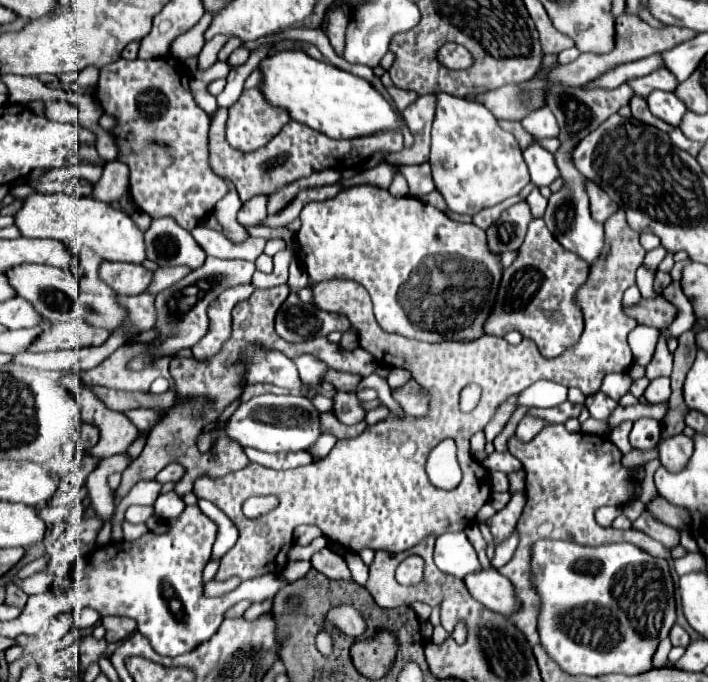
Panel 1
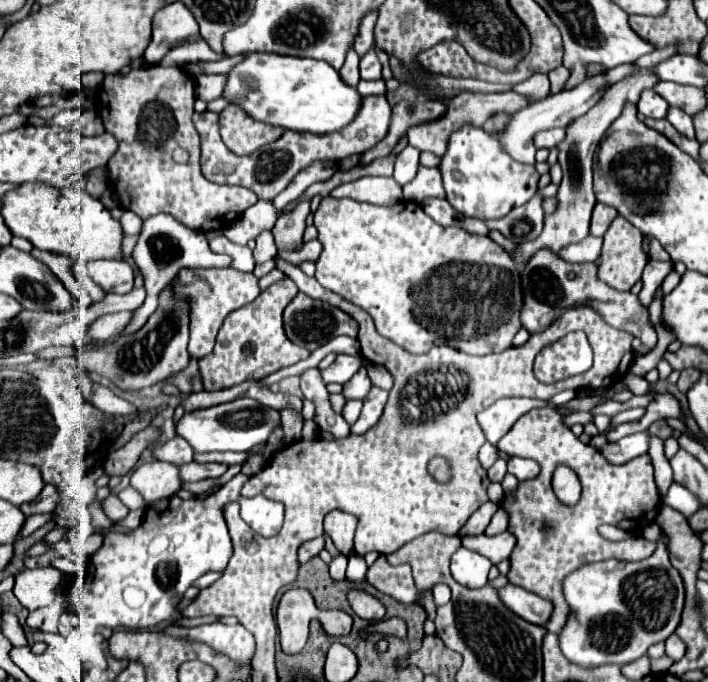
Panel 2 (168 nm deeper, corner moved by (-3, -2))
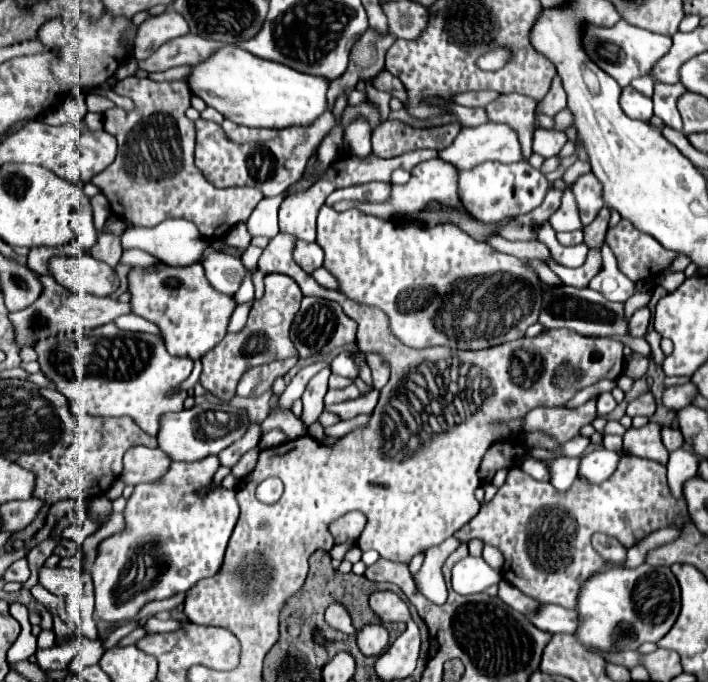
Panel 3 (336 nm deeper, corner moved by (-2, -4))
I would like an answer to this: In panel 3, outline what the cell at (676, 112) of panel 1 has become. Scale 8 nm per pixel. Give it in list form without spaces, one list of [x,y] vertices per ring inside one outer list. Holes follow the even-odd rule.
[[[626,86],[622,90],[622,110],[636,120],[650,120],[652,118],[652,98],[640,94],[632,86]]]

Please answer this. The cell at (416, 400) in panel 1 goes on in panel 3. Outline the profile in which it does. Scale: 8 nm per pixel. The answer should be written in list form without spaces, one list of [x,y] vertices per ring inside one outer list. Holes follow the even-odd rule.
[[[366,354],[366,360],[368,360],[368,366],[370,366],[370,370],[372,370],[374,388],[380,390],[380,388],[388,382],[388,376],[390,376],[388,364],[386,364],[378,354]]]

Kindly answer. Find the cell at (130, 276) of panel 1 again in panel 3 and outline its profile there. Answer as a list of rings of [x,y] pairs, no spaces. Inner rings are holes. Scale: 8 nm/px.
[[[90,254],[78,257],[53,257],[48,262],[52,277],[72,294],[110,296],[118,290],[120,280],[112,266],[92,258]]]

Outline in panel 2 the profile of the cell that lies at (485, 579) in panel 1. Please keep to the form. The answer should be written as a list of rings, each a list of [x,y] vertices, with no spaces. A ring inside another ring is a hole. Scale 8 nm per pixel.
[[[507,584],[505,588],[499,590],[499,596],[509,610],[513,610],[517,616],[521,616],[523,620],[527,620],[531,624],[543,626],[553,614],[553,604],[551,602],[539,598],[537,594],[527,592],[525,588]]]

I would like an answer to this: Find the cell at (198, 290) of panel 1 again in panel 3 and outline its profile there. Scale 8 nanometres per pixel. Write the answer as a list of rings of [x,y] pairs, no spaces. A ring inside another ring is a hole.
[[[114,324],[100,326],[98,330],[88,330],[74,338],[64,338],[62,344],[58,342],[58,338],[50,338],[50,342],[42,342],[42,346],[36,346],[34,350],[38,352],[38,362],[42,372],[68,398],[70,408],[74,406],[74,402],[82,402],[84,412],[94,416],[130,416],[150,436],[158,434],[160,418],[164,414],[182,410],[186,392],[180,392],[174,396],[168,396],[168,392],[178,384],[182,384],[194,368],[194,362],[190,358],[178,358],[168,354],[166,344],[160,336],[122,332]]]

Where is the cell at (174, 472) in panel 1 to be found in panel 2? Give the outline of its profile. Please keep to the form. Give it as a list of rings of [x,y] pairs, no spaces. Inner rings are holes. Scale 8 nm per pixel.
[[[189,462],[185,466],[179,468],[181,478],[185,482],[199,482],[199,480],[207,480],[207,478],[219,478],[221,474],[227,472],[227,464],[197,464],[197,462]]]

